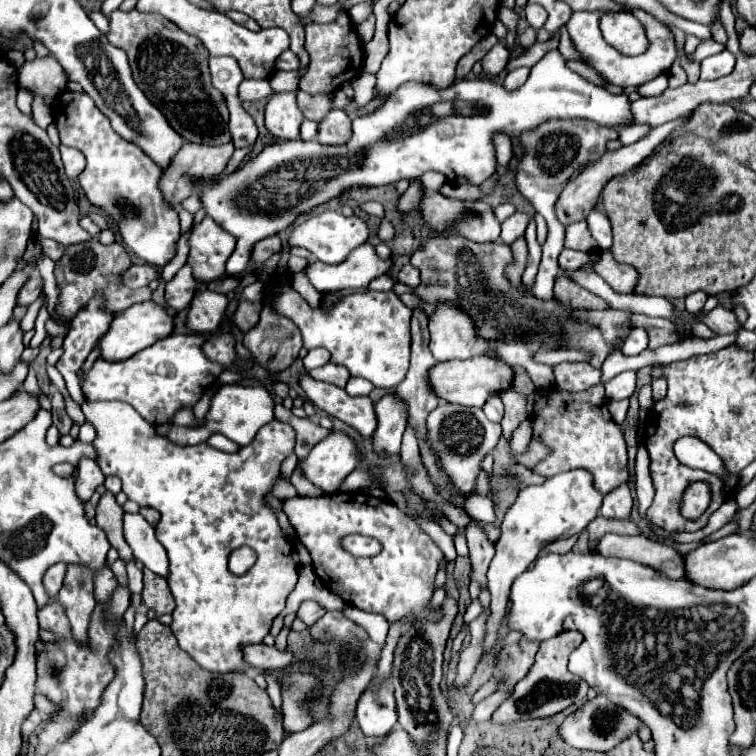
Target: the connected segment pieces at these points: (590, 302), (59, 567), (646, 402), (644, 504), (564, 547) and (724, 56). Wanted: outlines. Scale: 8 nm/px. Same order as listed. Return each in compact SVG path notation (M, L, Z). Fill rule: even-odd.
M558 276L556 284L554 284L554 296L562 302L568 304L572 308L594 308L594 310L606 310L606 302L600 296L592 296L590 292L586 292L584 288L580 288L578 284L574 284L572 280L568 280L566 276Z
M58 562L58 564L48 568L48 572L44 576L44 586L46 586L50 596L58 594L60 586L62 586L62 580L64 580L64 574L66 574L66 564L64 562Z
M651 384L645 385L641 388L639 391L638 400L641 408L646 409L647 411L650 411L653 408L655 402L652 398Z
M644 446L638 448L638 456L636 456L636 494L638 494L638 508L640 514L644 516L648 506L652 504L654 498L654 488L652 488L652 478L648 472L650 460L648 460L648 452Z
M572 536L572 538L560 538L560 540L550 542L550 544L546 546L546 550L548 550L548 552L566 554L566 552L570 552L570 550L572 550L572 546L574 546L574 542L576 542L576 540L578 540L578 536Z
M728 50L720 52L720 54L714 54L714 56L708 56L702 60L702 74L700 74L700 80L716 80L720 76L726 76L734 70L734 54L730 54Z

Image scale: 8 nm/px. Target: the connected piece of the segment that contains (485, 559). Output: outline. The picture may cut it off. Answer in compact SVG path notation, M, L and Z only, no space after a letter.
M472 520L466 526L466 538L468 538L468 550L470 550L470 562L472 562L470 596L474 600L480 594L480 586L486 586L486 570L490 560L494 558L494 544L490 544L490 540L480 528L480 522L476 520Z

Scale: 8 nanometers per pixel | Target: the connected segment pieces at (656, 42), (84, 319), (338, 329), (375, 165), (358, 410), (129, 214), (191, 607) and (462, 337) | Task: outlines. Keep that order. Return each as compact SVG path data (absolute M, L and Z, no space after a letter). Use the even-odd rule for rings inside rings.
M624 6L624 10L632 12L646 28L646 38L648 38L648 48L644 54L638 54L638 56L626 56L622 52L618 52L616 48L612 48L602 32L600 32L600 18L608 12L608 10L594 10L594 12L574 12L572 18L568 20L568 32L570 32L570 38L572 38L572 44L576 48L576 52L580 54L580 58L592 66L596 72L600 72L608 82L616 84L616 86L642 86L650 80L654 80L656 76L660 74L668 74L676 56L678 56L678 50L676 50L676 42L674 42L674 34L670 32L670 28L660 22L658 18L654 18L652 14L640 10L640 8L630 8L630 6Z
M98 294L98 296L94 296L84 308L78 310L78 314L70 320L70 330L68 330L68 334L66 334L66 340L64 340L64 354L60 356L60 360L58 360L58 364L56 364L56 368L60 370L60 374L62 374L64 380L66 380L66 388L68 388L70 398L72 398L74 402L78 402L78 404L84 402L84 394L82 394L80 380L78 380L78 370L82 368L84 360L88 358L88 354L90 354L90 352L94 350L94 346L98 344L100 336L104 336L104 334L108 332L108 326L110 326L112 318L114 318L112 312L104 310L104 304L106 304L104 298Z
M278 282L274 308L282 316L290 316L302 330L304 348L326 348L334 364L348 368L350 376L370 380L376 388L396 388L410 366L410 316L412 310L394 292L358 292L344 296L330 310L312 308L290 282Z
M558 50L548 52L530 72L524 86L518 90L506 90L504 84L498 84L494 78L478 78L478 80L456 80L448 88L436 90L430 88L430 84L422 82L406 82L402 88L394 90L396 98L390 96L380 108L376 108L368 116L354 118L352 128L354 134L344 146L324 146L316 140L304 142L284 142L284 144L272 144L264 148L254 160L244 164L244 168L232 172L230 176L222 178L220 182L208 186L208 182L202 182L198 190L202 192L202 204L210 218L214 218L226 232L238 238L238 246L234 254L230 256L226 264L226 272L238 274L246 268L250 260L250 252L254 244L262 238L274 236L288 228L300 214L312 210L314 206L340 196L346 188L352 186L384 186L384 184L396 184L400 180L414 182L424 172L436 170L442 172L452 186L460 184L482 184L496 172L496 156L494 156L494 134L506 134L510 138L518 138L522 132L534 130L544 122L550 120L592 120L602 126L610 128L622 128L632 122L630 114L630 100L626 94L610 94L608 90L594 86L592 82L584 80L576 72L572 72L566 66L564 56ZM438 102L452 102L454 112L450 116L434 118L430 114L430 120L420 120L424 112L428 112Z
M302 374L298 382L318 410L324 410L332 418L346 422L348 426L356 428L362 436L374 434L378 420L374 404L368 396L348 396L346 390L336 388L334 384L318 382L310 374Z
M66 90L54 100L52 110L62 144L78 148L88 160L86 170L78 176L86 198L108 212L126 246L136 256L148 264L164 268L176 256L180 220L178 212L164 202L158 188L162 168L158 168L158 164L154 164L154 160L150 160L136 144L118 136L112 130L110 120L96 108L88 94Z
M86 400L80 408L86 420L98 430L94 446L98 450L98 466L102 472L106 476L114 474L122 480L122 492L126 492L128 500L160 512L156 538L168 552L170 566L167 582L176 600L170 628L180 648L210 672L246 672L240 646L264 640L274 618L284 610L286 598L298 580L298 552L286 540L276 514L266 504L266 496L272 492L272 486L280 476L282 462L294 452L294 428L280 420L272 420L258 430L258 436L248 446L228 454L208 446L206 442L184 448L172 444L168 438L154 434L154 428L146 424L146 420L126 402ZM240 546L250 546L258 554L258 560L244 576L234 576L228 572L228 556Z
M452 302L434 304L436 312L430 316L430 350L436 362L466 360L478 344L474 320Z

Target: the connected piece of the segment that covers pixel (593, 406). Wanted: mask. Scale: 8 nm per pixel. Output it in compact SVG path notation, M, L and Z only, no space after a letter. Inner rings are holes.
M598 384L586 392L576 394L552 388L546 398L548 402L544 410L536 418L532 418L532 428L534 440L544 442L552 452L534 468L534 472L542 476L554 476L574 468L584 468L592 472L594 486L604 494L612 492L620 484L626 484L630 480L630 472L624 430L612 420L608 412L604 386Z

